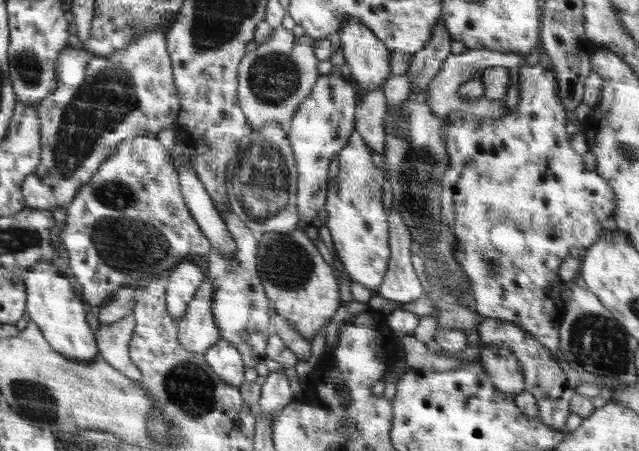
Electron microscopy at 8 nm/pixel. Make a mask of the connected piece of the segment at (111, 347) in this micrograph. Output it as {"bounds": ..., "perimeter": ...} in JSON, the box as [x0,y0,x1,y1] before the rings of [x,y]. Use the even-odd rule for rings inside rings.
{"bounds":[95,313,141,381],"perimeter":[[[133,313],[110,325],[100,323],[100,327],[96,329],[95,341],[100,355],[108,364],[126,377],[140,381],[141,371],[134,365],[129,354],[129,343],[134,327]]]}

